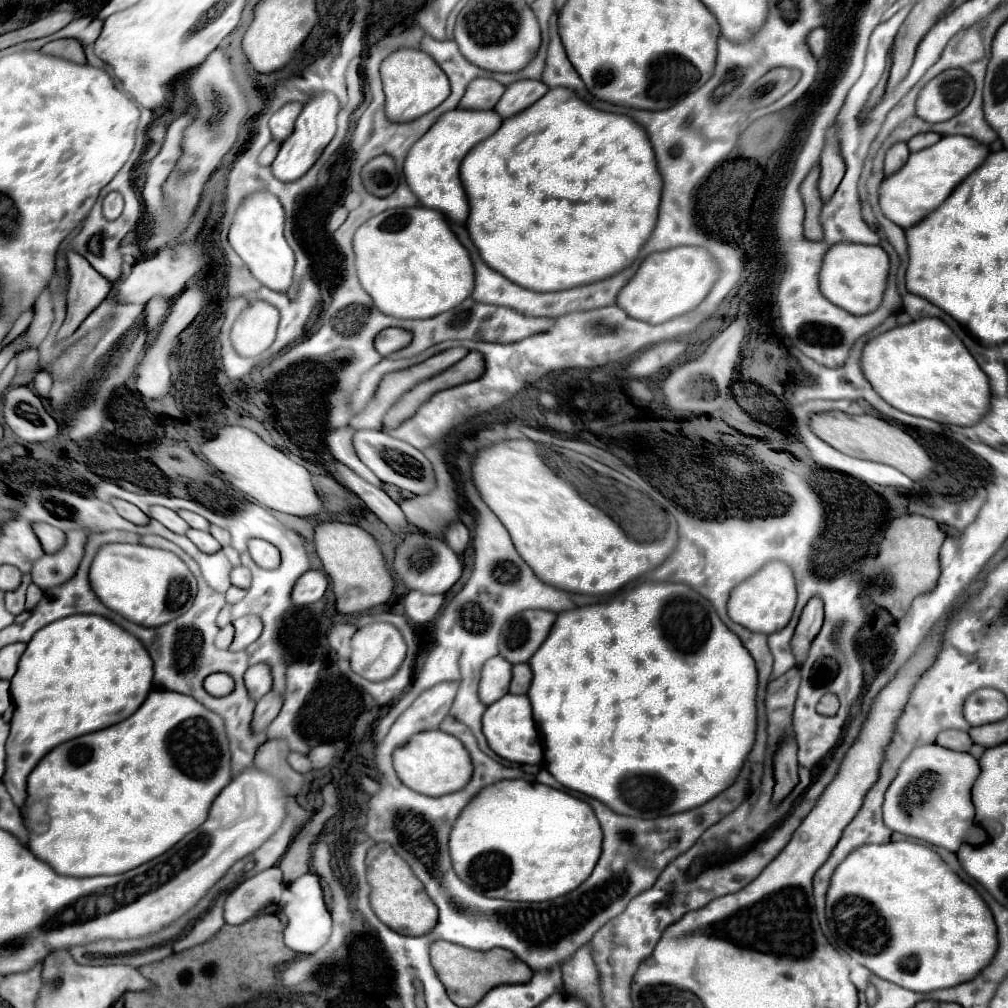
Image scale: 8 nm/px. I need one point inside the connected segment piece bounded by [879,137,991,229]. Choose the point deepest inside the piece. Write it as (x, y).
(929, 177)

